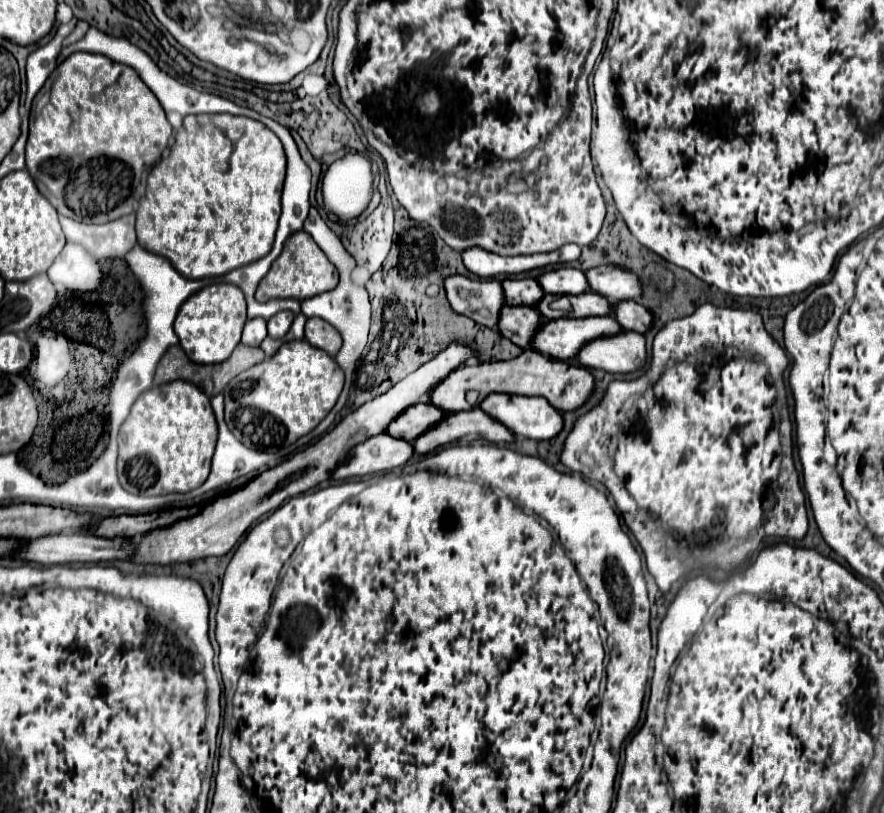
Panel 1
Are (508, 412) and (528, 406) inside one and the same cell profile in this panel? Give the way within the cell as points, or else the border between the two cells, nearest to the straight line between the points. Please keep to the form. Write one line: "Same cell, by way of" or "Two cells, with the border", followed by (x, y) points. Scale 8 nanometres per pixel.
Same cell, by way of (518, 413)

